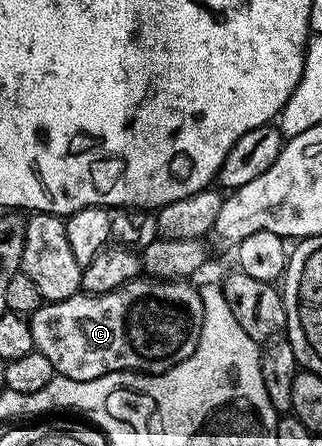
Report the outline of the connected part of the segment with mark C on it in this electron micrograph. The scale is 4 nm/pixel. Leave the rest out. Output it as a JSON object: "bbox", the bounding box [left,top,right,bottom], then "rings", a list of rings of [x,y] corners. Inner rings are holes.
{"bbox":[28,277,204,383],"rings":[[[141,277],[129,279],[116,291],[101,295],[77,293],[66,301],[41,302],[28,319],[30,333],[34,333],[36,350],[50,361],[56,375],[85,383],[115,371],[135,371],[145,375],[161,375],[174,365],[186,361],[194,353],[202,333],[204,310],[200,292],[183,278],[162,279]]]}

